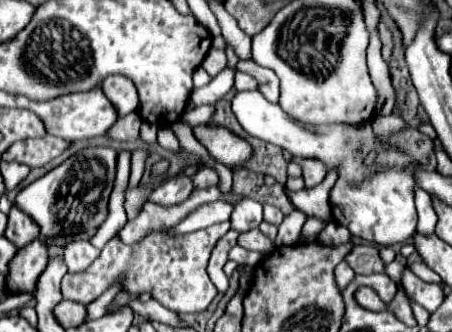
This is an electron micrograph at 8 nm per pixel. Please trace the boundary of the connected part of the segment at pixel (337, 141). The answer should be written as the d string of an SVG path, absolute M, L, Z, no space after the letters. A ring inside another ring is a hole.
M238 91L232 99L232 111L248 135L258 137L266 143L278 145L278 147L290 151L292 155L298 155L304 159L318 159L326 165L328 171L338 173L338 181L334 183L334 187L330 191L332 217L340 225L348 227L348 231L354 237L374 241L378 245L394 245L394 243L406 241L408 237L412 237L416 233L418 217L416 217L416 205L414 205L414 187L416 187L414 175L420 169L420 163L416 159L412 159L408 153L390 145L388 141L380 143L376 139L372 123L368 123L368 121L354 123L354 125L348 125L348 123L332 123L332 125L298 123L298 119L286 115L276 103L266 101L260 91ZM370 151L376 153L376 159L372 165L366 165L366 157Z

